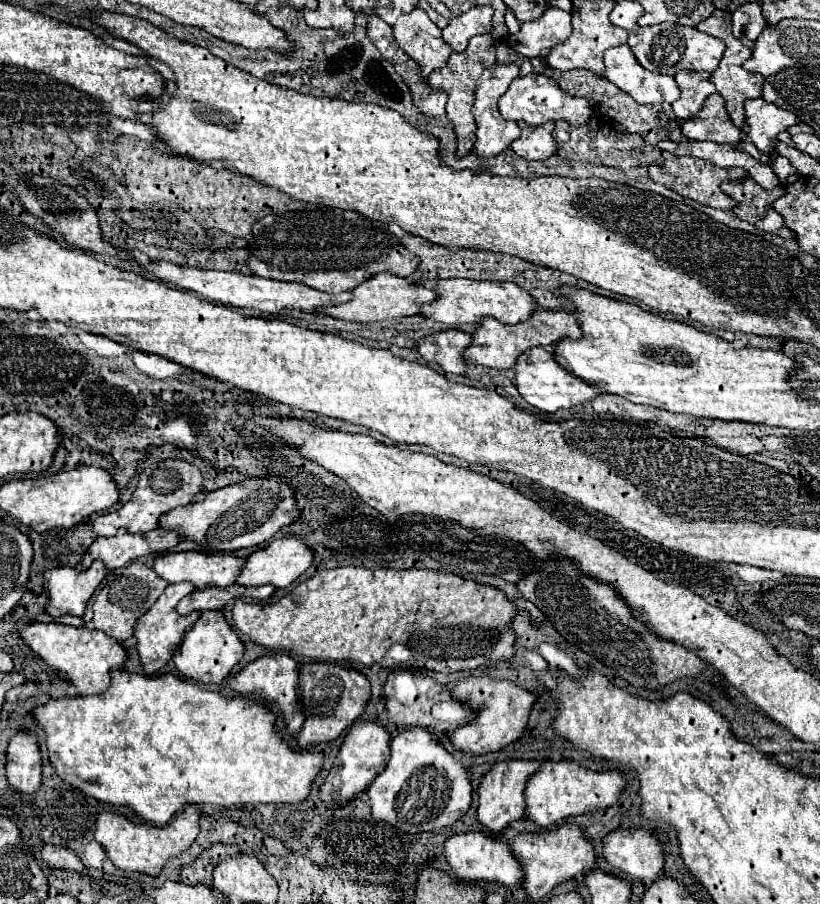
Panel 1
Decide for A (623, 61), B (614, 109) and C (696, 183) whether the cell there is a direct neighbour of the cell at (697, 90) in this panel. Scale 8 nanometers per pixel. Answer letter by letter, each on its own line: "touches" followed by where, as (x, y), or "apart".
A: touches (678, 90)
B: touches (673, 112)
C: apart

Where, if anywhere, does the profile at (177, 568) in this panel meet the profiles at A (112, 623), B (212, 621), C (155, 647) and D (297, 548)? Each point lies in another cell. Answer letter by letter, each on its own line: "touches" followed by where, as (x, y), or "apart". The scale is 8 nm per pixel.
A: touches (159, 576)
B: apart
C: touches (184, 582)
D: touches (239, 571)

